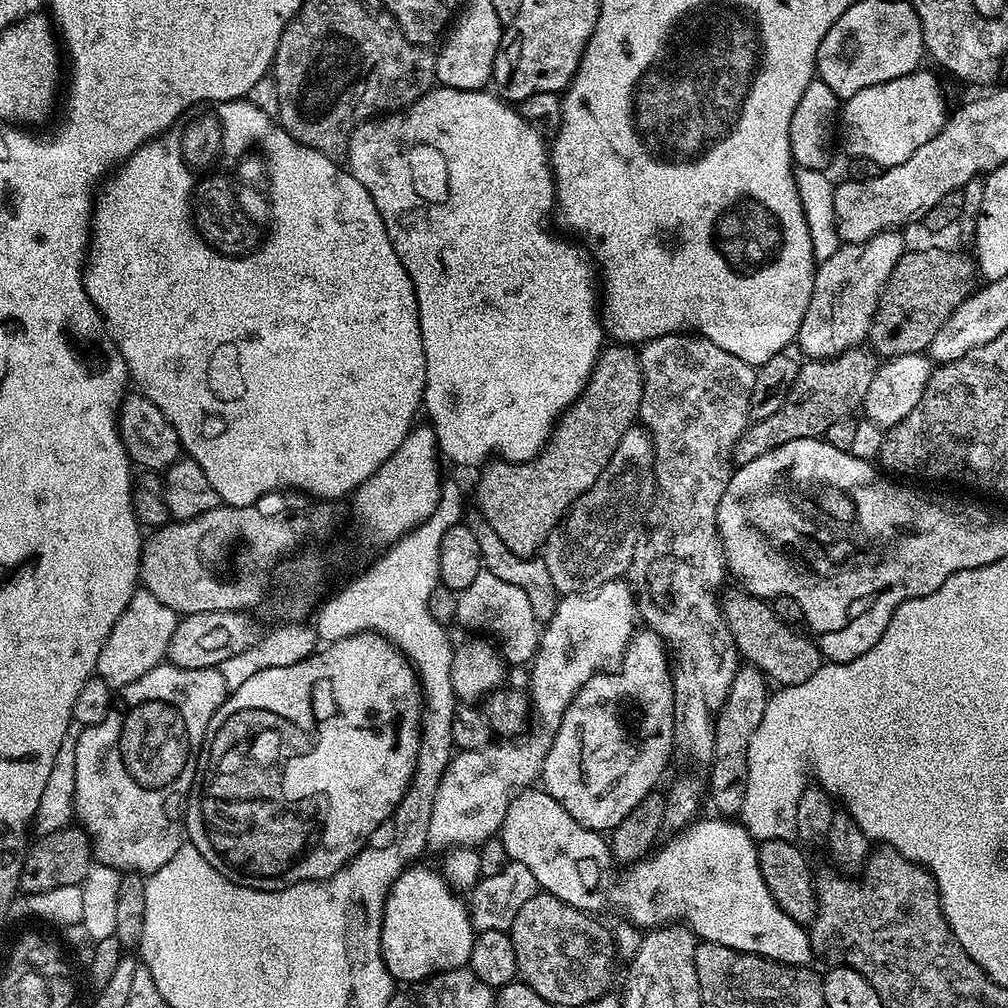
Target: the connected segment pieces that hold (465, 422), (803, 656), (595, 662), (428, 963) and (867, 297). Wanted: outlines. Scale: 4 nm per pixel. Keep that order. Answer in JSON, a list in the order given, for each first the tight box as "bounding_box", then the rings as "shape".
[{"bounding_box":[347,86,606,468],"shape":[[[433,86],[409,108],[364,121],[353,130],[348,140],[347,171],[358,178],[358,182],[366,186],[366,194],[374,198],[374,206],[378,206],[378,214],[386,226],[386,234],[412,280],[412,290],[416,294],[422,350],[426,354],[422,408],[425,413],[428,411],[427,423],[436,434],[436,447],[440,449],[443,459],[453,460],[464,468],[471,464],[483,465],[489,458],[511,460],[514,464],[534,459],[548,445],[557,420],[584,392],[596,359],[606,344],[602,312],[598,307],[598,284],[594,279],[594,264],[589,253],[584,250],[579,252],[570,241],[559,240],[550,229],[544,228],[548,215],[551,217],[556,207],[556,182],[552,179],[546,136],[544,140],[543,134],[536,128],[539,127],[525,120],[511,103],[501,100],[491,91],[471,92]]]},{"bounding_box":[722,590,822,686],"shape":[[[747,590],[740,592],[725,591],[722,596],[722,607],[724,617],[728,623],[730,634],[736,643],[736,650],[749,665],[759,668],[769,681],[777,680],[777,685],[787,686],[812,680],[816,672],[821,671],[822,657],[820,647],[816,645],[815,639],[807,631],[799,632],[799,627],[782,622],[778,614],[774,614],[771,603],[767,599],[761,598]]]},{"bounding_box":[428,579,638,850],"shape":[[[627,579],[611,580],[593,592],[579,592],[573,596],[564,596],[557,603],[552,617],[543,625],[540,633],[540,649],[535,660],[531,661],[532,688],[530,699],[535,719],[540,719],[536,729],[525,731],[512,738],[504,738],[499,742],[487,744],[485,748],[457,751],[446,766],[446,774],[442,774],[442,782],[438,782],[438,795],[434,798],[434,811],[430,814],[430,834],[428,848],[447,850],[460,845],[479,846],[485,840],[491,840],[499,833],[502,822],[508,813],[508,807],[514,797],[533,787],[539,781],[540,771],[544,765],[546,754],[552,745],[556,731],[560,729],[562,718],[570,706],[570,702],[590,682],[590,678],[615,665],[628,643],[632,640],[638,625],[638,600],[632,597],[633,585],[627,584]]]},{"bounding_box":[380,866,478,986],"shape":[[[410,866],[396,879],[394,886],[388,891],[384,903],[384,921],[380,931],[380,949],[384,965],[388,973],[397,982],[411,986],[429,976],[437,976],[440,972],[449,972],[467,965],[478,935],[472,926],[472,913],[463,895],[457,894],[451,883],[434,867],[420,868]]]},{"bounding_box":[795,231,906,360],"shape":[[[903,231],[879,232],[861,244],[841,243],[830,258],[819,261],[810,306],[806,306],[806,314],[795,339],[805,357],[831,360],[842,355],[846,349],[865,343],[872,329],[876,307],[880,305],[884,283],[906,251],[904,236],[900,232]]]}]

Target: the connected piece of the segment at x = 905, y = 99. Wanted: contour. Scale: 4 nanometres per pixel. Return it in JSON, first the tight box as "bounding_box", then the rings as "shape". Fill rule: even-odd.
{"bounding_box":[838,70,950,169],"shape":[[[917,70],[902,78],[890,78],[890,82],[882,82],[878,86],[866,86],[866,90],[858,90],[858,94],[847,97],[843,101],[842,111],[838,116],[838,136],[844,139],[844,148],[849,157],[871,158],[878,162],[881,169],[893,168],[918,150],[918,146],[926,146],[934,134],[938,134],[950,120],[950,107],[944,101],[944,88],[940,80],[932,72]]]}

